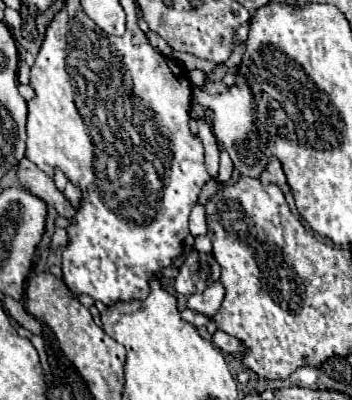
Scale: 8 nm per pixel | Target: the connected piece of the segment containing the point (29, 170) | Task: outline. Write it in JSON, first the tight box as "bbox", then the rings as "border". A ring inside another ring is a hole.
{"bbox":[18,157,76,219],"border":[[[26,157],[20,161],[20,167],[18,167],[18,179],[20,183],[32,191],[36,197],[40,197],[44,203],[56,207],[58,215],[66,217],[66,219],[72,219],[76,215],[76,207],[66,199],[64,191],[60,191],[56,185],[54,185],[54,179],[46,173],[42,173],[34,163],[30,163]]]}

